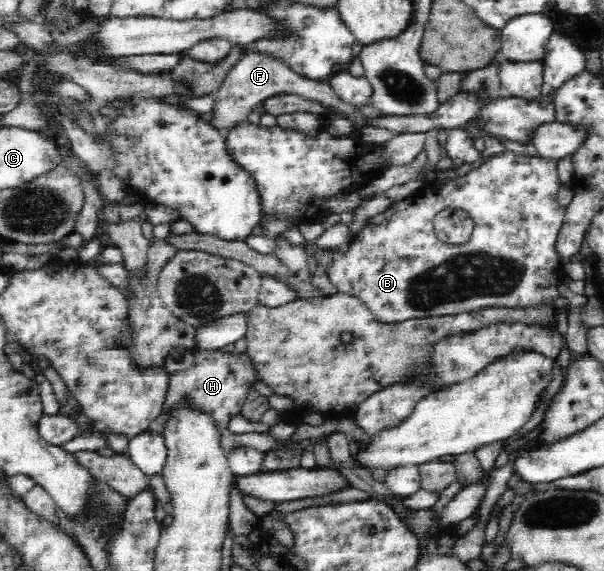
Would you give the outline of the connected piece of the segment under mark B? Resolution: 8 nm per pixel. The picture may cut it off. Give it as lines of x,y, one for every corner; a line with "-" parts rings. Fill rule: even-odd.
503,150
494,154
488,161
482,163
478,169
472,169
466,176
456,180
456,182
448,182
448,184
440,184
440,186
424,184
416,195
401,201
393,201
384,212
370,217
368,226
354,234
352,244
350,244
350,248
347,248
348,252
342,254
342,256
335,254
334,264
330,268
326,268
326,275
330,276
330,280
338,288
338,292
358,297
370,309
377,322
387,325
408,321
412,318
430,319
431,317
471,313
486,307
552,307
555,300
560,296
559,282
566,278
563,269
564,260
556,252
556,239
563,225
565,212
565,207
557,201
558,190
564,185
560,181
556,164
557,159
517,155
515,152
-
444,209
460,209
468,213
468,217
472,219
472,234
468,242
451,244
439,241
433,229
433,220
436,214

